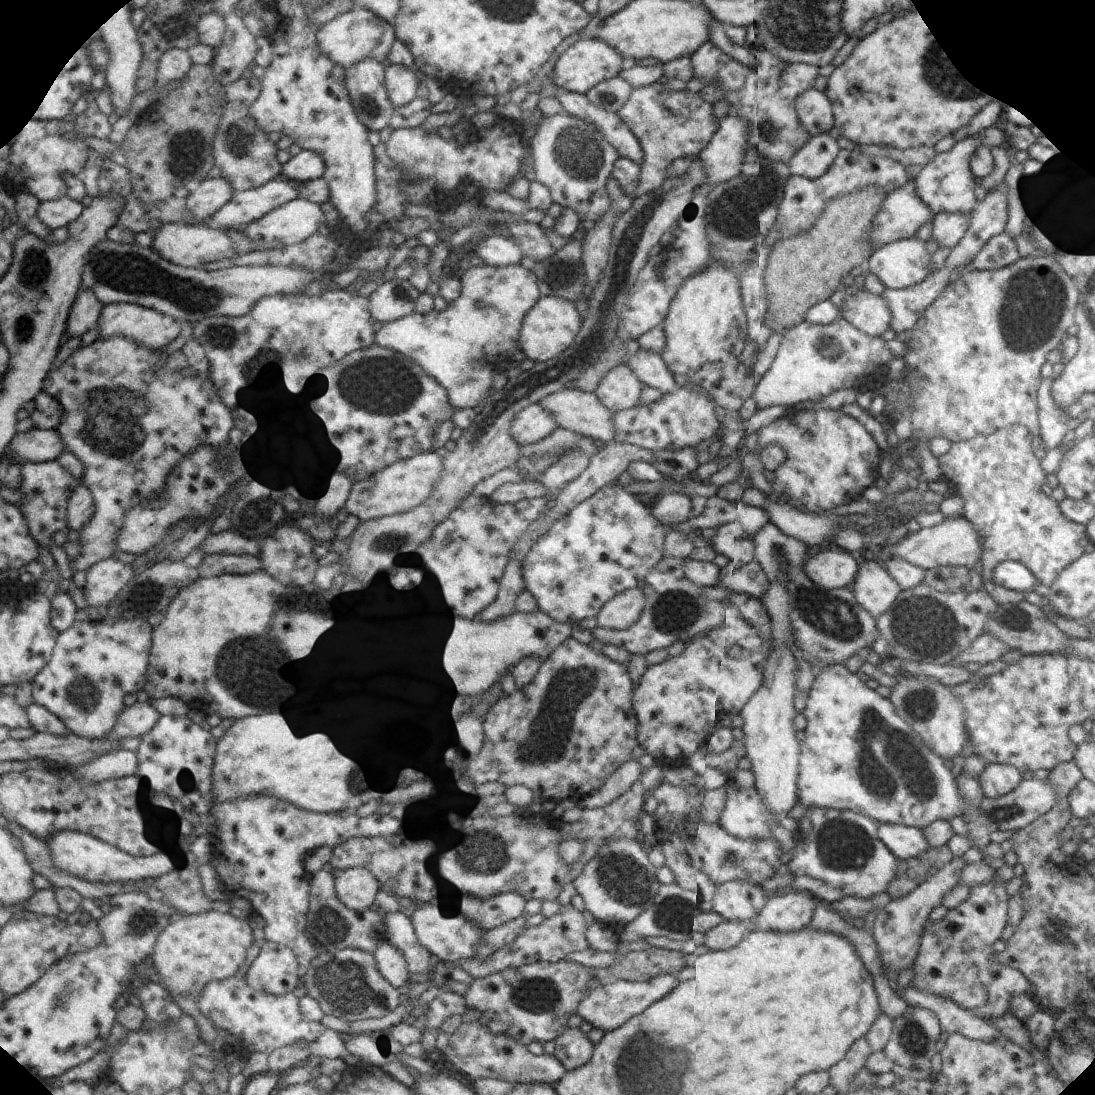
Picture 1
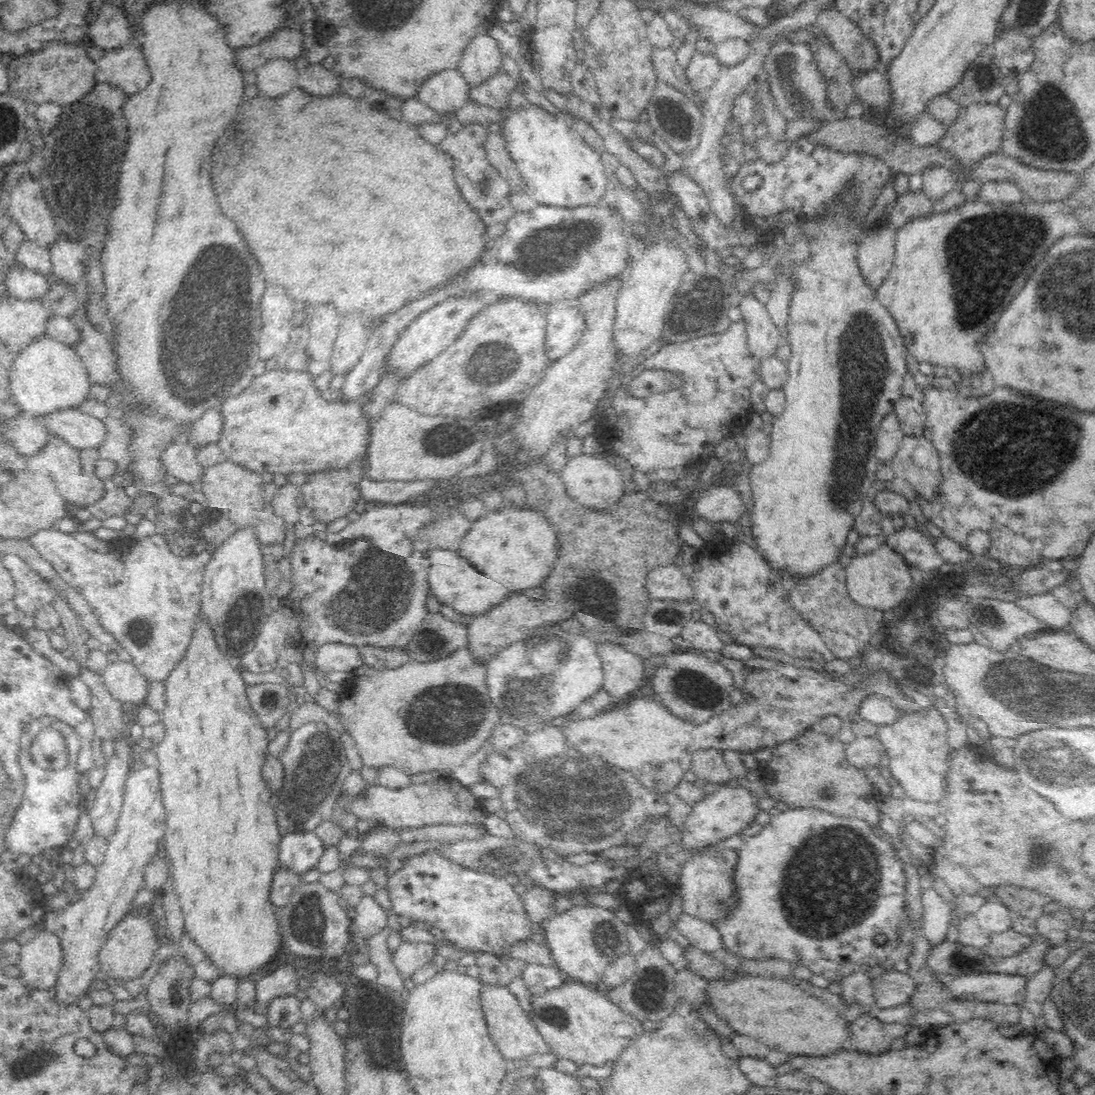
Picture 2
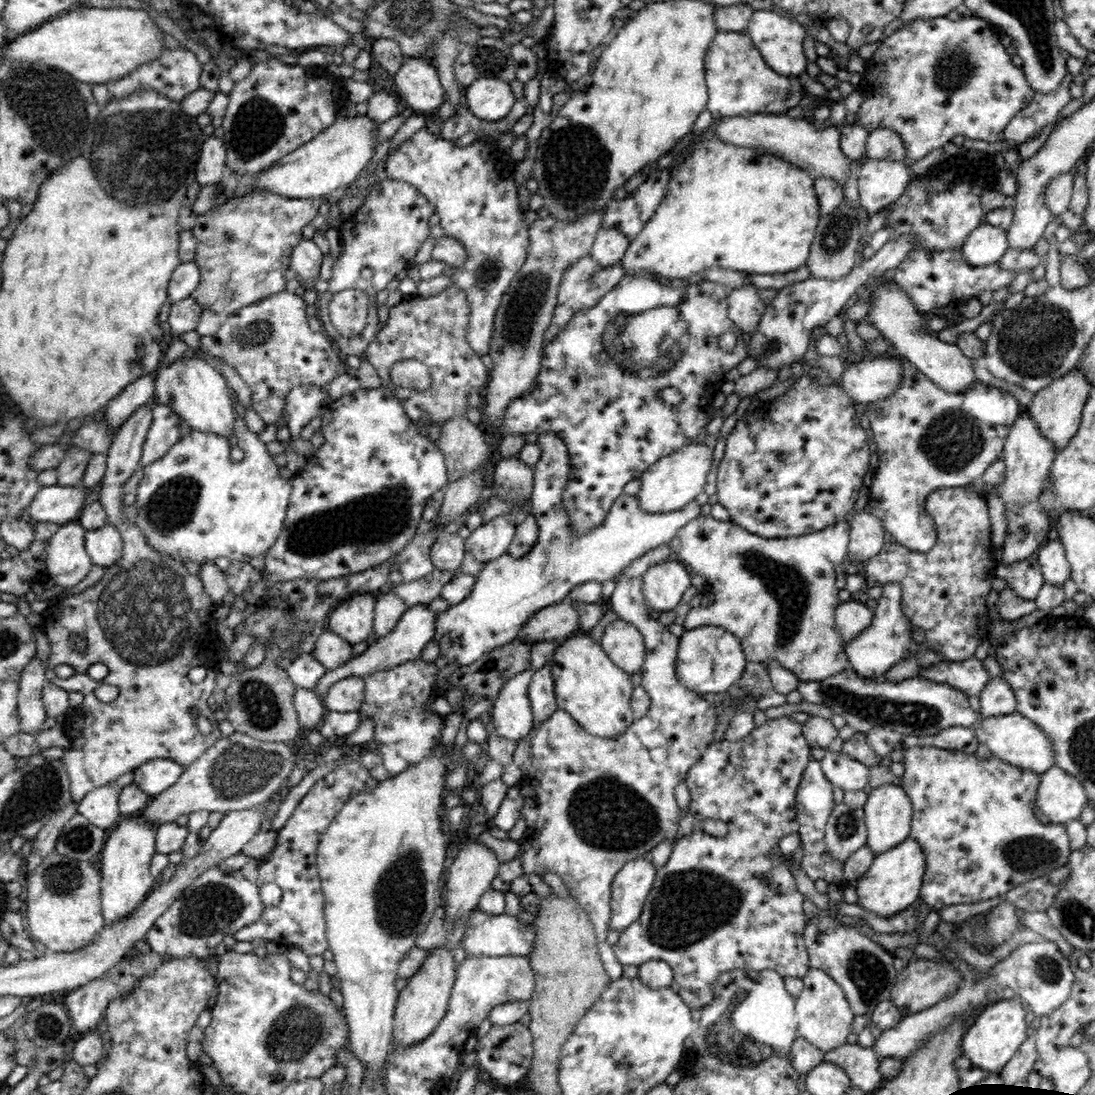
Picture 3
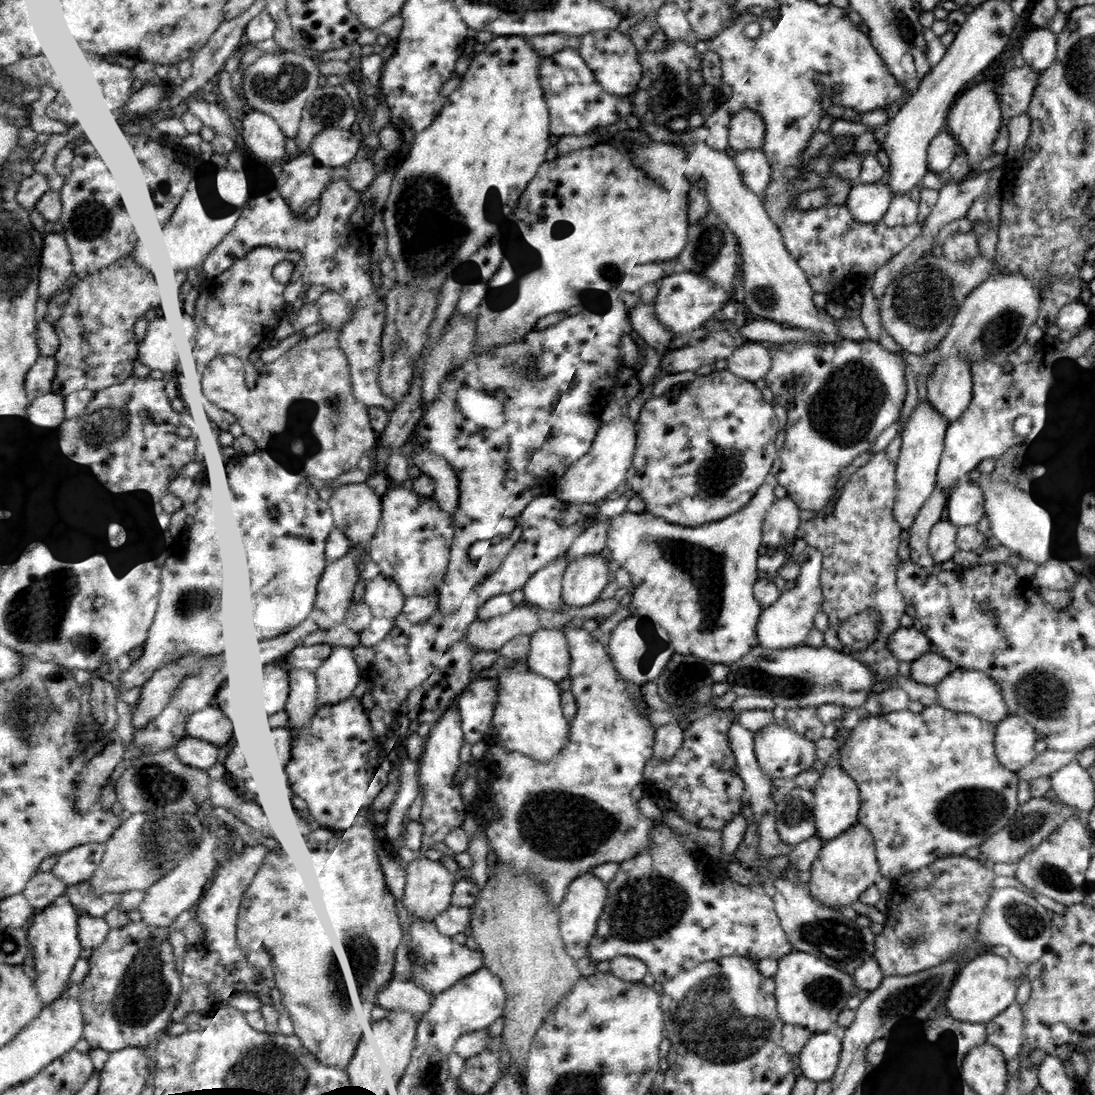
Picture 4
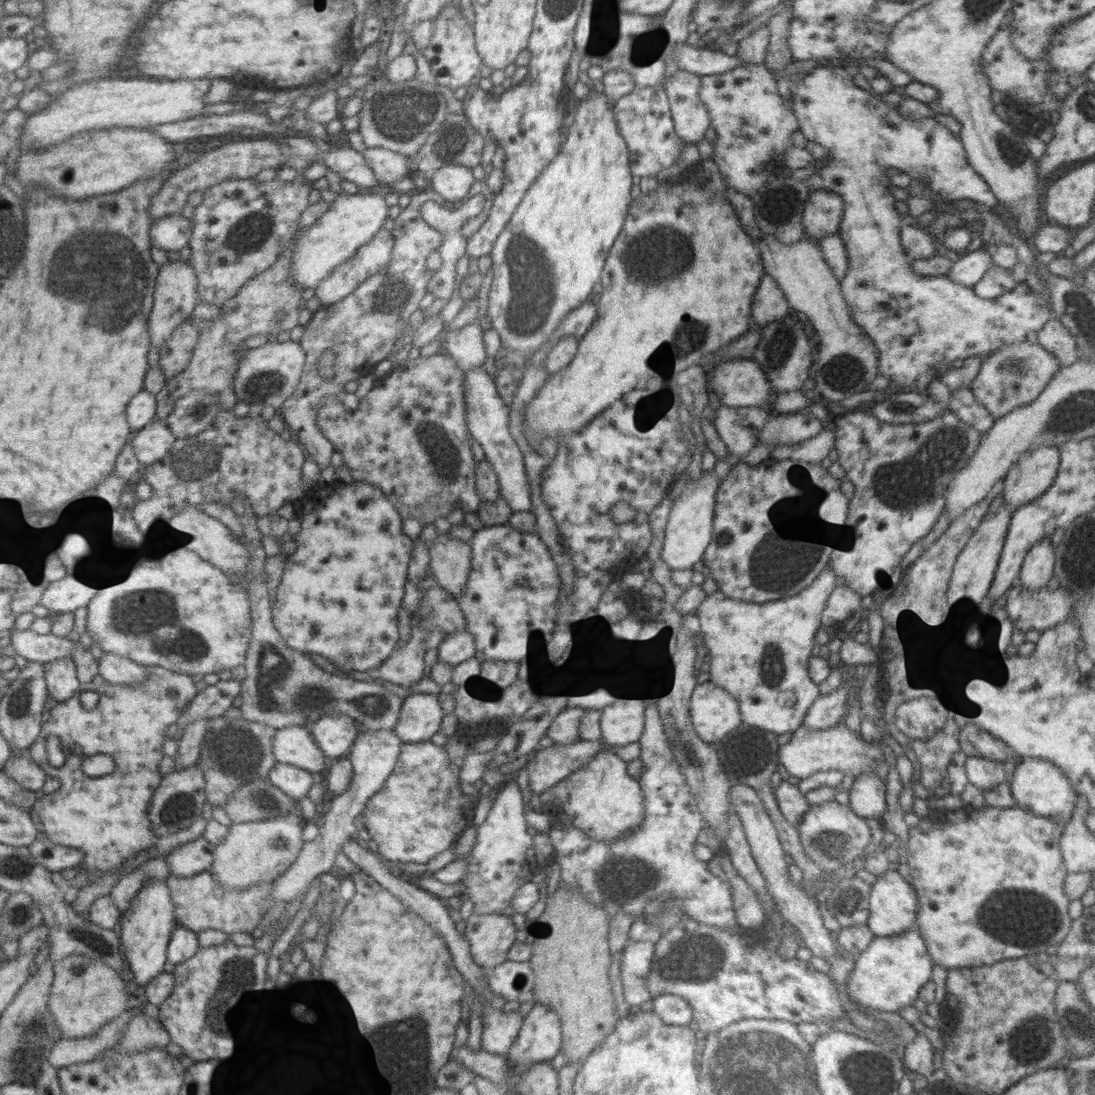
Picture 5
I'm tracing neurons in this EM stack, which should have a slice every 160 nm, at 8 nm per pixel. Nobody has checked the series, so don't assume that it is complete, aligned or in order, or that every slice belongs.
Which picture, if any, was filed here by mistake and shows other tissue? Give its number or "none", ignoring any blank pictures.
2

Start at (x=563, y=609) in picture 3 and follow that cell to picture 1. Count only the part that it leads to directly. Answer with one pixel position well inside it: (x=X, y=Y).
(x=584, y=412)

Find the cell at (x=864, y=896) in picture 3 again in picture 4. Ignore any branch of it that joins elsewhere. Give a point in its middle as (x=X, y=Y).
(x=847, y=866)

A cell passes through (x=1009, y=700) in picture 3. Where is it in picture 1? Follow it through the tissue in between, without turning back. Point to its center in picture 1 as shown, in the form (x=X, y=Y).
(x=402, y=84)

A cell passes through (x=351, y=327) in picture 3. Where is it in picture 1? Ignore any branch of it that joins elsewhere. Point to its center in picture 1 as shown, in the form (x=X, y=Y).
(x=561, y=733)

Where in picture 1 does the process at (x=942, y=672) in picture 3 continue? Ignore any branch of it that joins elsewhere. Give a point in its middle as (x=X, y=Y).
(x=365, y=80)

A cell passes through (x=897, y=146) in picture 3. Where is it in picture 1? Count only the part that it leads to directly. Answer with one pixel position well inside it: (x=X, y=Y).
(x=103, y=581)

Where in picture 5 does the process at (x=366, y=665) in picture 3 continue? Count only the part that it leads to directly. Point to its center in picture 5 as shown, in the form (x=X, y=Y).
(x=422, y=716)

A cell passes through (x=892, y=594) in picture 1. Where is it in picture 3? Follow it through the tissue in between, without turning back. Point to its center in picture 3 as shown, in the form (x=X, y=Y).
(x=331, y=649)

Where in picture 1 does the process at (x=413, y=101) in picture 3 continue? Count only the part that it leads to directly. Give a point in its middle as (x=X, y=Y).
(x=391, y=963)

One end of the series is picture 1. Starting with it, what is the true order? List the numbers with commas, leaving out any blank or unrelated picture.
1, 5, 4, 3

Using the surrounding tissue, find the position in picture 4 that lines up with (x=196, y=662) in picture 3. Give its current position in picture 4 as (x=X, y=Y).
(x=88, y=752)

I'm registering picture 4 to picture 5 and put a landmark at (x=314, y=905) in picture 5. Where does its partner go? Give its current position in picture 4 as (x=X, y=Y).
(x=222, y=879)

